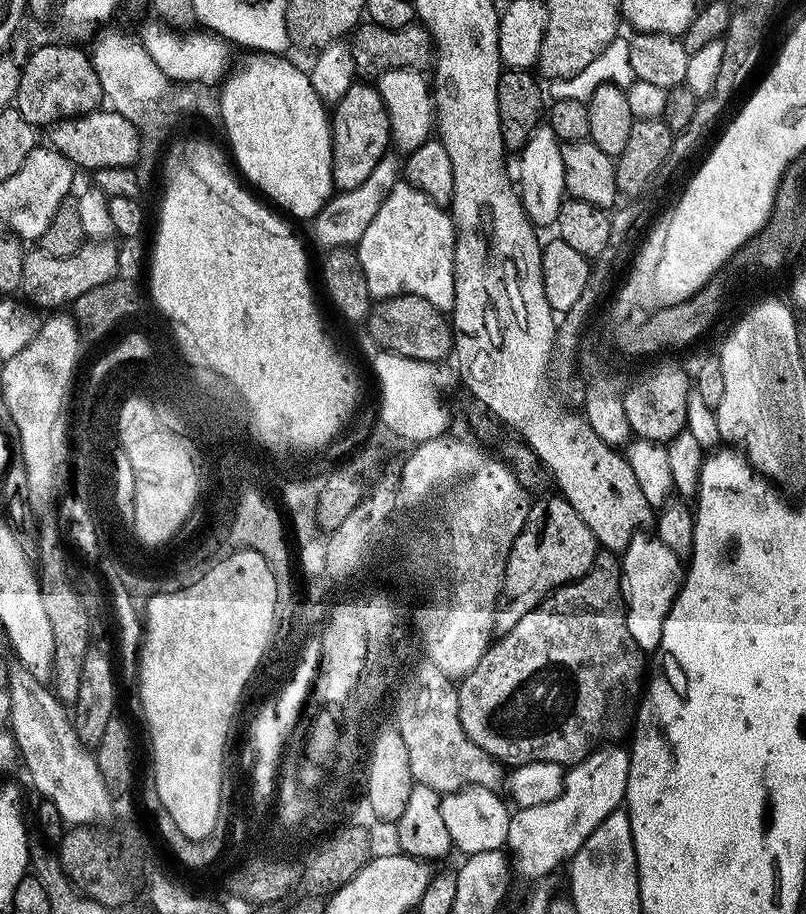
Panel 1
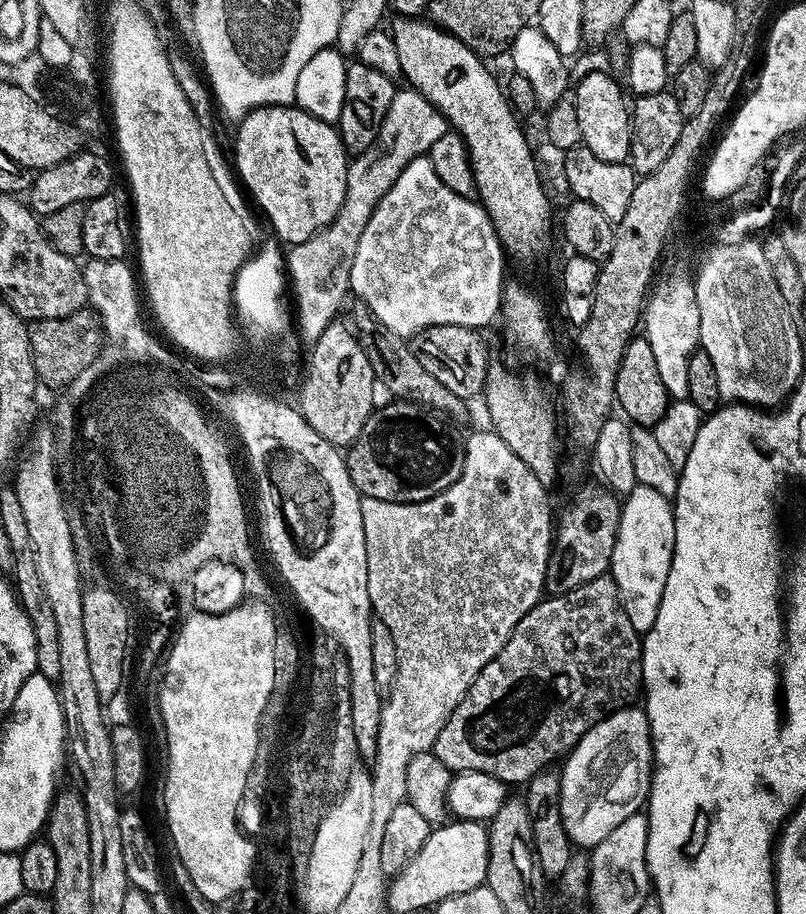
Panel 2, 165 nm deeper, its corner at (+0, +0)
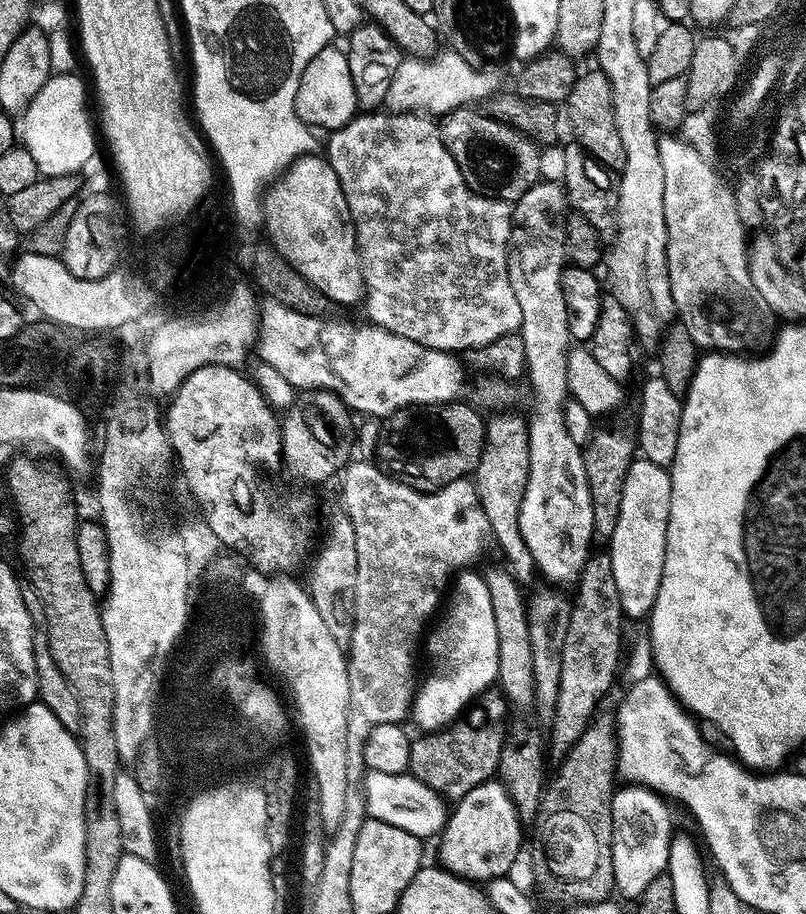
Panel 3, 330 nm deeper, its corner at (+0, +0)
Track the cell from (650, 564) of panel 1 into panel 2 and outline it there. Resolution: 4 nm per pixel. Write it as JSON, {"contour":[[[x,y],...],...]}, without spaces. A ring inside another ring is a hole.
{"contour":[[[637,483],[633,491],[623,497],[610,575],[620,591],[620,601],[626,610],[626,618],[630,618],[630,626],[634,626],[634,630],[641,634],[652,629],[654,618],[658,618],[658,606],[662,606],[662,594],[666,590],[666,578],[670,574],[676,541],[675,521],[676,514],[670,500],[650,486]]]}

